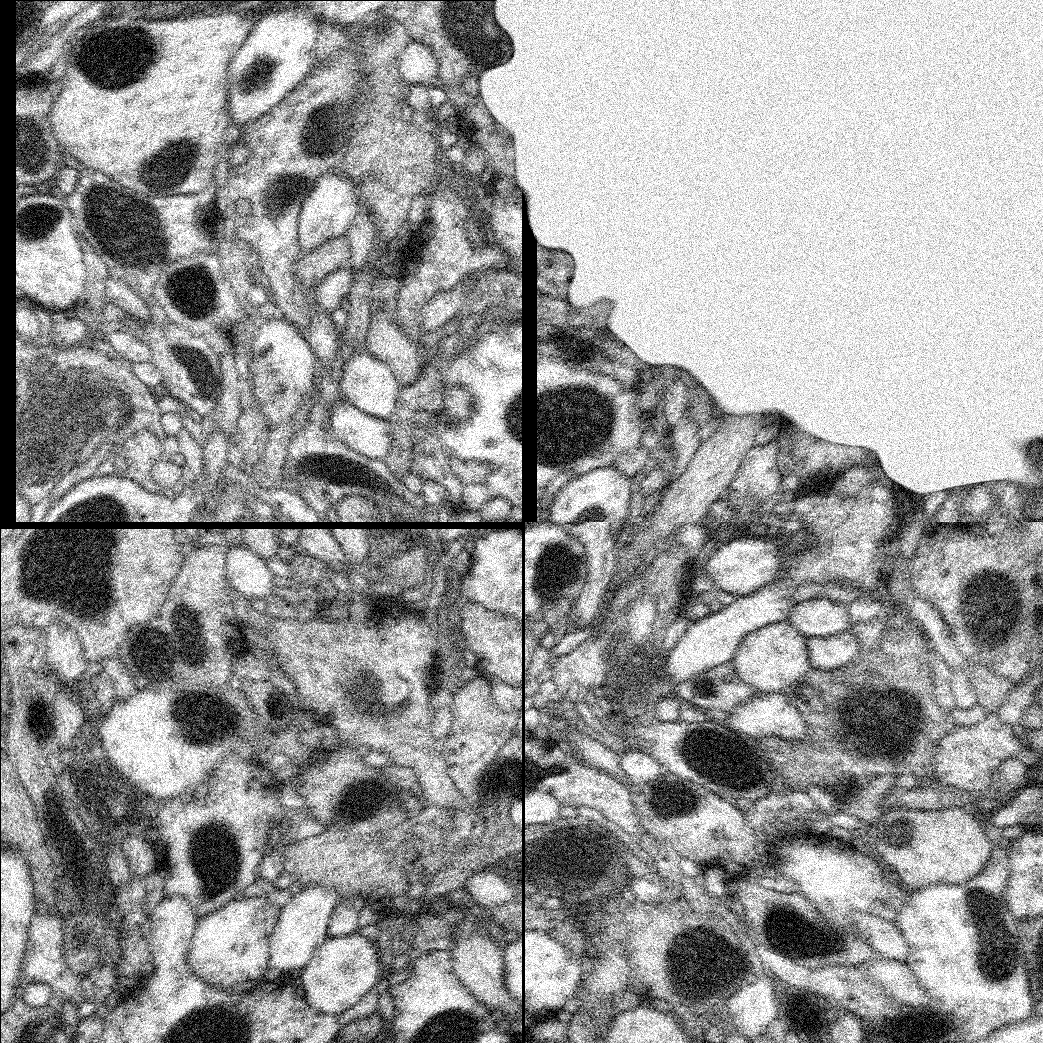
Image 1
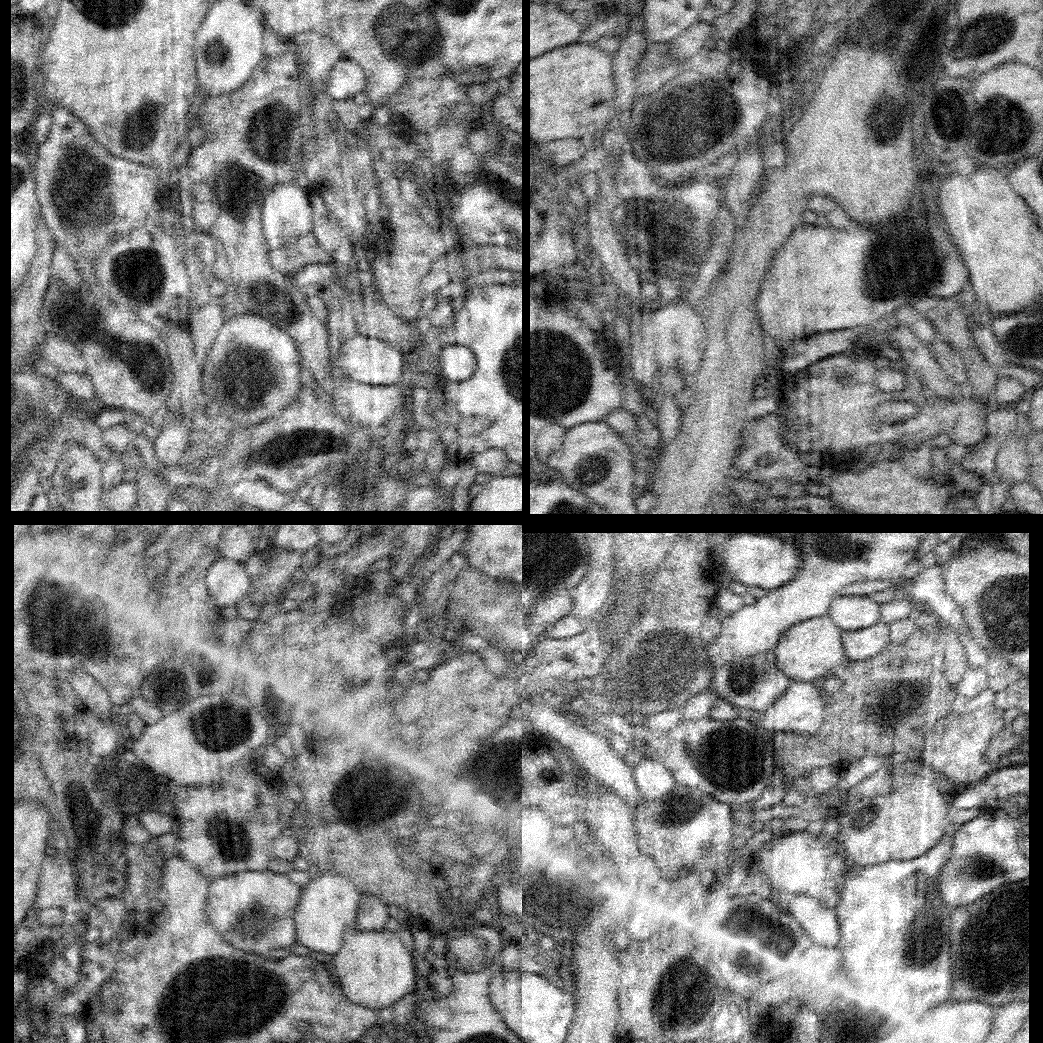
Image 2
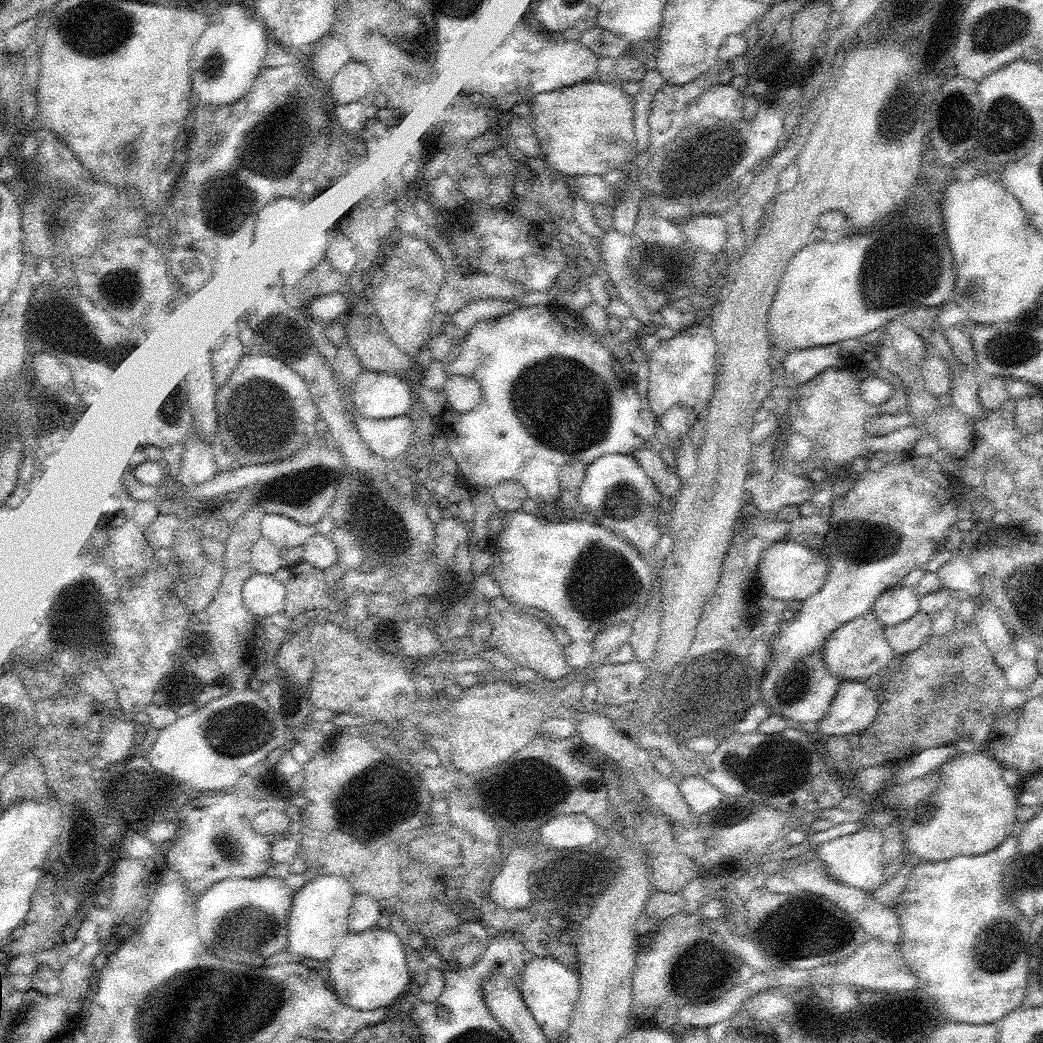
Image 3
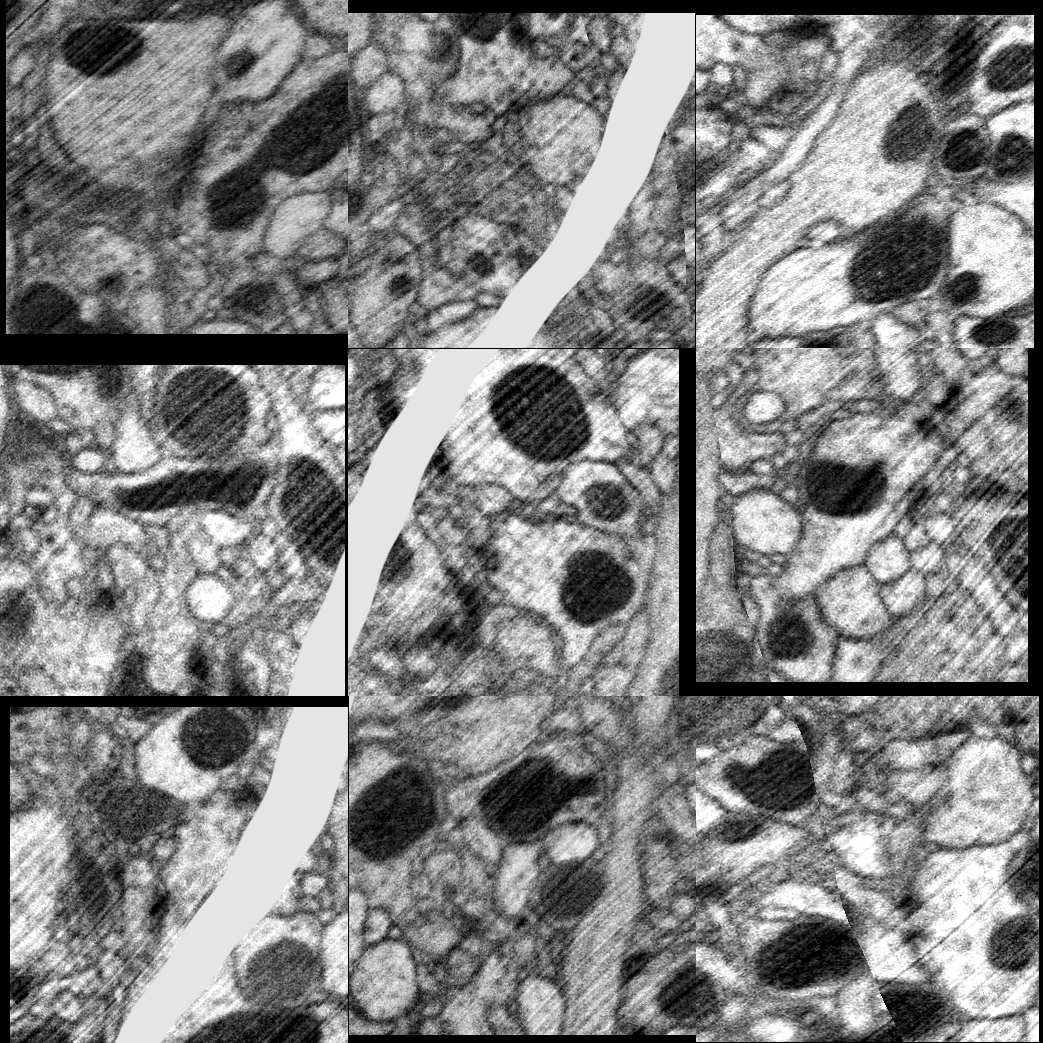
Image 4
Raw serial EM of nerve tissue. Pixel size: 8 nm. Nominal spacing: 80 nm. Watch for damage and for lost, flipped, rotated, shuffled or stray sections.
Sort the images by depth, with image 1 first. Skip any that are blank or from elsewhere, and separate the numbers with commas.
1, 2, 3, 4

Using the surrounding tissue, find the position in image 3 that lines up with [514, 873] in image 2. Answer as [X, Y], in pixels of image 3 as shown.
[506, 874]

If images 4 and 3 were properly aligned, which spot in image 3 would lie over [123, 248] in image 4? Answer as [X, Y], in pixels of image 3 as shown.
[127, 245]

